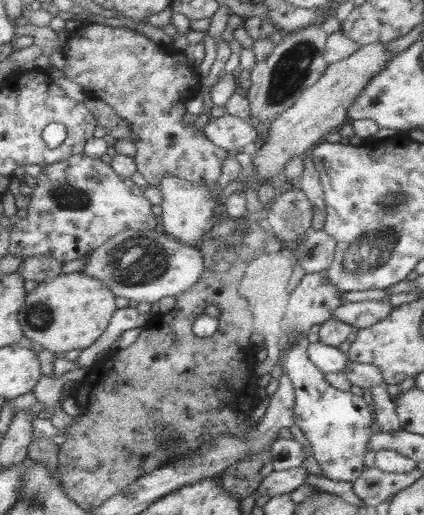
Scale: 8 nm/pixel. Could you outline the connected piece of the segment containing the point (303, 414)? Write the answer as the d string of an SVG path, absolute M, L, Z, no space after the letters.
M306 335L297 336L295 342L284 351L282 370L293 386L295 397L292 418L310 444L310 451L321 468L320 476L352 482L364 467L366 441L372 434L370 425L373 415L362 397L332 388L324 380L324 373L306 355L308 346Z

